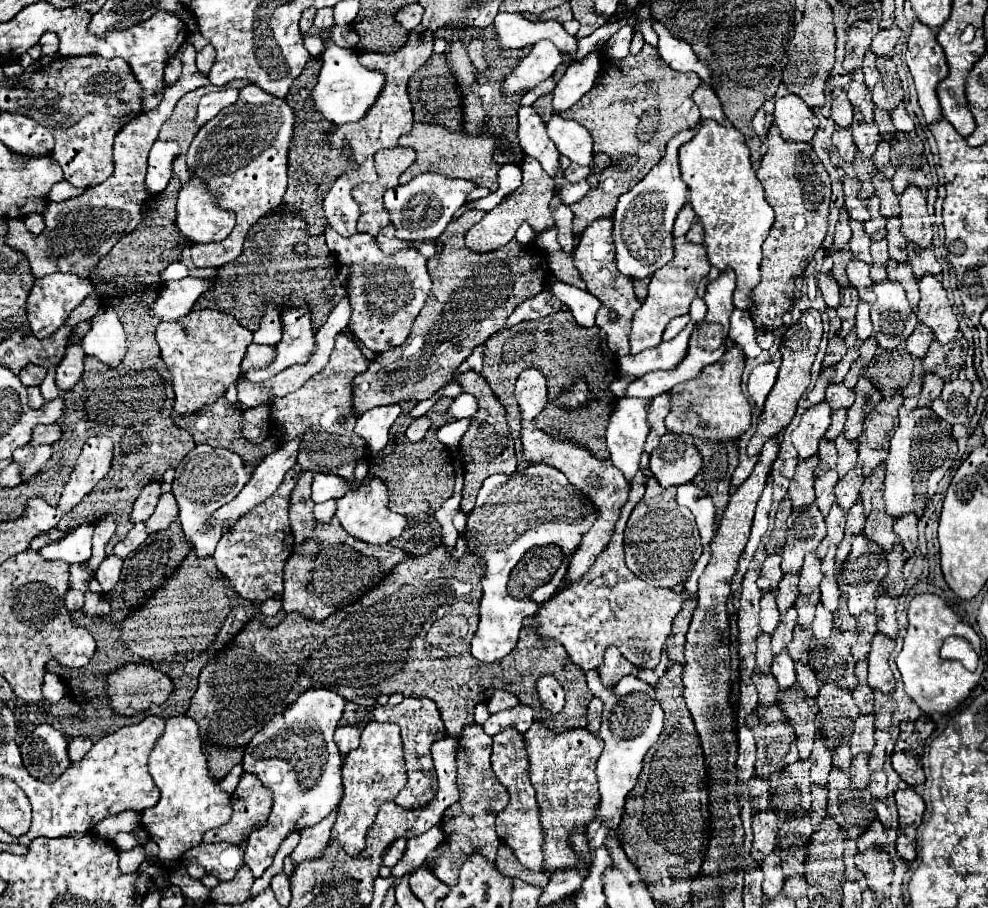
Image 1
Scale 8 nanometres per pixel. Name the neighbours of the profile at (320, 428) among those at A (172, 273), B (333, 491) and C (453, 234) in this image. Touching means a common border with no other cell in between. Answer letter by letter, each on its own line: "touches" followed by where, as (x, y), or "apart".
A: apart
B: touches (335, 474)
C: touches (351, 388)

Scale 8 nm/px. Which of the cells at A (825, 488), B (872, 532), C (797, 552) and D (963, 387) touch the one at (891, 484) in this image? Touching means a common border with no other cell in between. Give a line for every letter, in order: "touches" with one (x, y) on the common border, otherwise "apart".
A: apart
B: touches (883, 507)
C: apart
D: touches (940, 417)

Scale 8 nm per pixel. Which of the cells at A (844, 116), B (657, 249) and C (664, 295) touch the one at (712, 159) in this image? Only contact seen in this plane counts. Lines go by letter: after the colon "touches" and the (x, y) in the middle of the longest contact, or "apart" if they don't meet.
A: apart
B: touches (679, 165)
C: touches (706, 255)

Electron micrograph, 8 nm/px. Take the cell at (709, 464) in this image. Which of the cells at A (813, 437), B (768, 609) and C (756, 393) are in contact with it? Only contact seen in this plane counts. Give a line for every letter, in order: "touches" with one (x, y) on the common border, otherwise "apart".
A: apart
B: apart
C: apart

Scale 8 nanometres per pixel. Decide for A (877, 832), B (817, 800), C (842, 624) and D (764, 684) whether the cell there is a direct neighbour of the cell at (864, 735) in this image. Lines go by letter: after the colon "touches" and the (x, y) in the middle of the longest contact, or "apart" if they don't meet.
A: apart
B: apart
C: apart
D: apart

